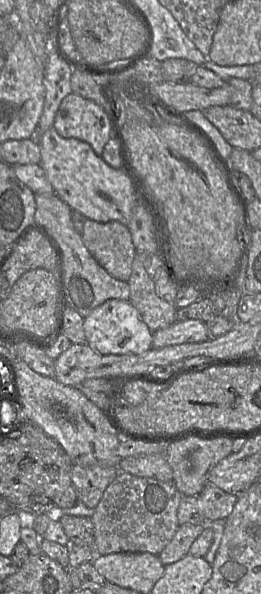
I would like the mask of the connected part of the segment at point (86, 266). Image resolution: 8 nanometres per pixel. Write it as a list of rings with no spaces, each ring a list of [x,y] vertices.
[[[35,194],[36,210],[33,225],[48,234],[57,244],[60,266],[59,276],[63,288],[65,305],[83,318],[93,309],[109,299],[129,301],[128,282],[117,280],[103,269],[85,247],[82,237],[71,221],[72,209],[57,195]]]

